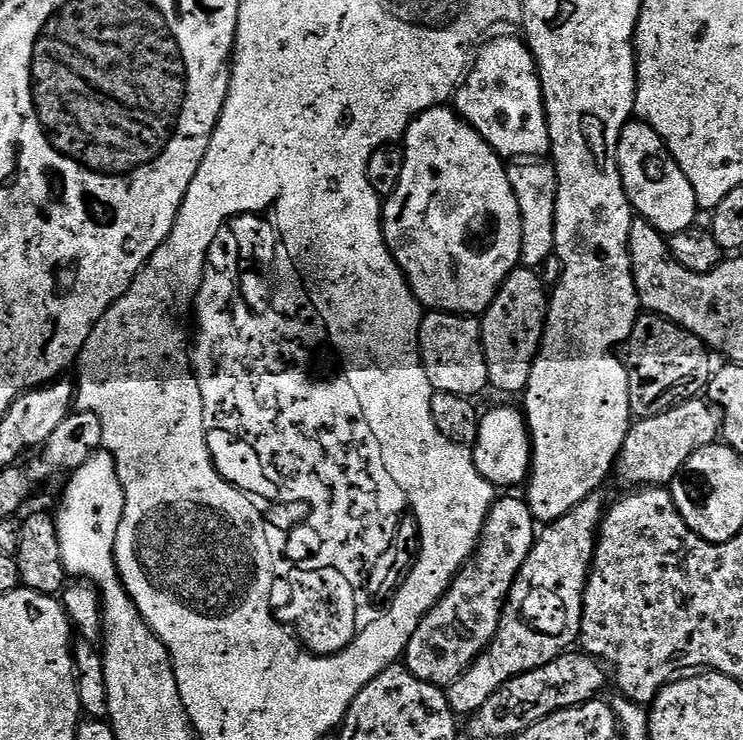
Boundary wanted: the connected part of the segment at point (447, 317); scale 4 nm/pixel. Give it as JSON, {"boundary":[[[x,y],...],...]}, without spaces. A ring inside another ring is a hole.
{"boundary":[[[429,311],[420,322],[420,355],[435,391],[476,398],[483,388],[489,387],[482,324],[471,315]]]}

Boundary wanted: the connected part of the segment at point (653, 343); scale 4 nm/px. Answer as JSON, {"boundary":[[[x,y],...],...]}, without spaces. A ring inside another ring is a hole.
{"boundary":[[[655,314],[636,317],[632,328],[632,353],[626,356],[630,410],[633,417],[662,416],[666,410],[703,393],[714,375],[713,353],[693,332]],[[639,336],[644,336],[639,340]]]}

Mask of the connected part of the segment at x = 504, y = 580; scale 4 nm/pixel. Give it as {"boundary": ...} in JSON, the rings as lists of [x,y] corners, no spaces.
{"boundary":[[[504,494],[492,501],[471,558],[464,561],[444,597],[421,617],[418,630],[414,630],[406,646],[403,663],[422,682],[447,689],[496,635],[504,601],[538,535],[538,524],[527,499],[512,495],[516,494]]]}

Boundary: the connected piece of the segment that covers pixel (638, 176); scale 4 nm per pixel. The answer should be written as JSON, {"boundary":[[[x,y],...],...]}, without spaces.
{"boundary":[[[639,118],[629,120],[620,135],[616,161],[628,202],[639,219],[649,220],[668,238],[677,236],[679,232],[687,232],[695,225],[692,223],[696,220],[696,212],[698,213],[696,192],[668,151],[664,139],[649,124]]]}

